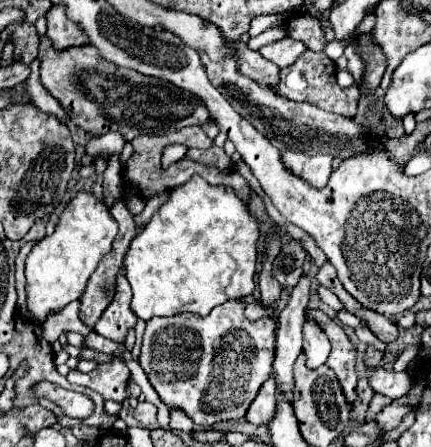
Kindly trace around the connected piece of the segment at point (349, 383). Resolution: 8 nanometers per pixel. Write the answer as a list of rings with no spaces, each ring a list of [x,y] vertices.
[[[307,309],[305,311],[305,319],[315,321],[327,335],[329,343],[331,343],[331,355],[327,359],[327,367],[335,371],[341,389],[347,397],[347,401],[355,403],[355,385],[357,385],[357,375],[355,375],[355,347],[353,343],[347,339],[347,335],[343,333],[341,325],[335,323],[329,315],[325,315],[321,309]]]

